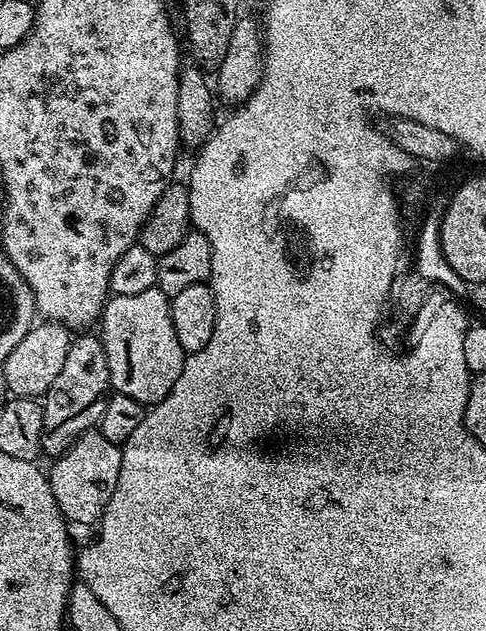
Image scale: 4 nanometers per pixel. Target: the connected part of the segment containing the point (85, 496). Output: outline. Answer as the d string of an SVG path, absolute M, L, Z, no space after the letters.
M98 430L83 432L65 452L51 461L46 475L50 490L65 520L73 525L96 524L104 516L106 506L118 486L118 470L122 470L121 445L110 442Z

